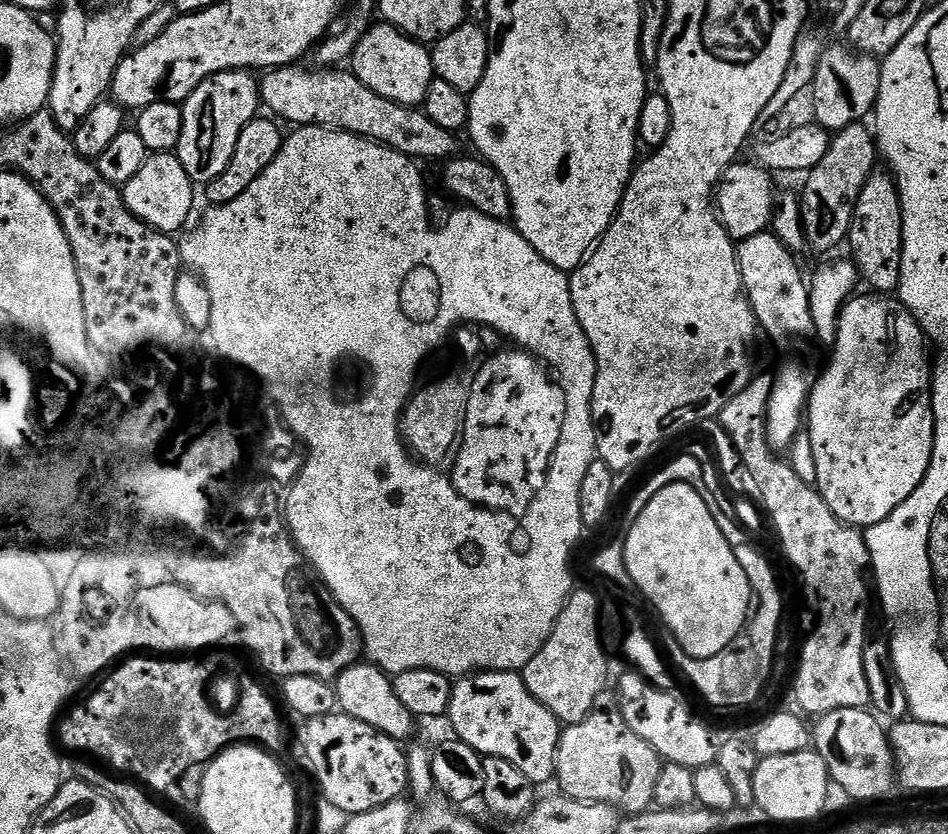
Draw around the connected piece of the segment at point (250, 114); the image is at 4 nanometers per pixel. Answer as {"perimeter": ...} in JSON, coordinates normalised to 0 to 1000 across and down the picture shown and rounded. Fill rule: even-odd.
{"perimeter":[[[250,84],[231,86],[215,96],[193,121],[192,165],[188,170],[185,186],[192,194],[196,209],[204,222],[218,223],[247,189],[247,175],[251,164],[265,144],[271,143],[275,133],[274,103],[265,85]]]}

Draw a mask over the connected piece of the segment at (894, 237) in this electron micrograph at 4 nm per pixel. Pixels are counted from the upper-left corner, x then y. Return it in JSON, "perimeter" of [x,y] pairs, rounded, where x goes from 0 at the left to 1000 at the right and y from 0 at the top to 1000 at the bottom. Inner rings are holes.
{"perimeter":[[[925,204],[909,223],[909,233],[903,243],[893,291],[899,293],[898,311],[903,318],[906,335],[917,341],[917,347],[928,353],[941,353],[949,344],[951,324],[951,247],[949,227],[937,204]]]}

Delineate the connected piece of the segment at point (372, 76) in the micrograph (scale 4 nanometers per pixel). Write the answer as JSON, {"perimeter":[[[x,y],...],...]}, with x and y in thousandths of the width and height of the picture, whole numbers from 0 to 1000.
{"perimeter":[[[408,26],[393,28],[381,43],[371,61],[369,82],[390,108],[395,108],[395,113],[431,127],[446,126],[449,108],[458,95],[455,61],[444,49],[427,43]]]}

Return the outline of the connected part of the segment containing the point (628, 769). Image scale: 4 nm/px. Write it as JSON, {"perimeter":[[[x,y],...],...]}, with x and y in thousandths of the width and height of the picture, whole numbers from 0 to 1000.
{"perimeter":[[[639,827],[631,838],[629,847],[618,862],[609,868],[600,868],[592,876],[586,905],[585,939],[591,939],[590,948],[607,959],[620,959],[624,964],[641,964],[658,976],[685,972],[690,964],[690,938],[698,920],[696,906],[681,888],[673,885],[669,875],[656,861],[652,839],[645,829]]]}

